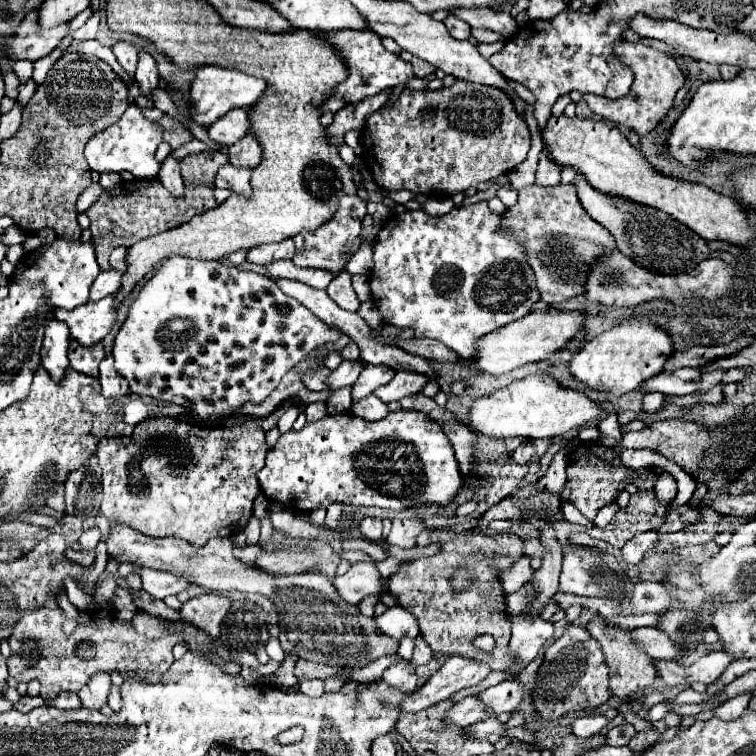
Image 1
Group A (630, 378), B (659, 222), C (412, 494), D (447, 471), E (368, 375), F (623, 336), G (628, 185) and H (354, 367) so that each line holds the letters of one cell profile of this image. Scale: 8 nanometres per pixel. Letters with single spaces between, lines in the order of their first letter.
A F
B
C D
E
G
H

